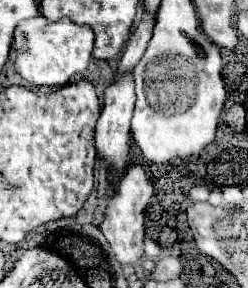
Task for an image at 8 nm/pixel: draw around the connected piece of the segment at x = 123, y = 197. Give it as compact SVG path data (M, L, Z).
M130 166L118 184L116 196L108 200L106 216L104 216L104 222L100 224L100 230L110 242L112 252L122 266L136 264L144 254L144 244L142 244L144 242L144 208L150 202L152 194L154 194L154 188L150 186L144 170L140 166Z

